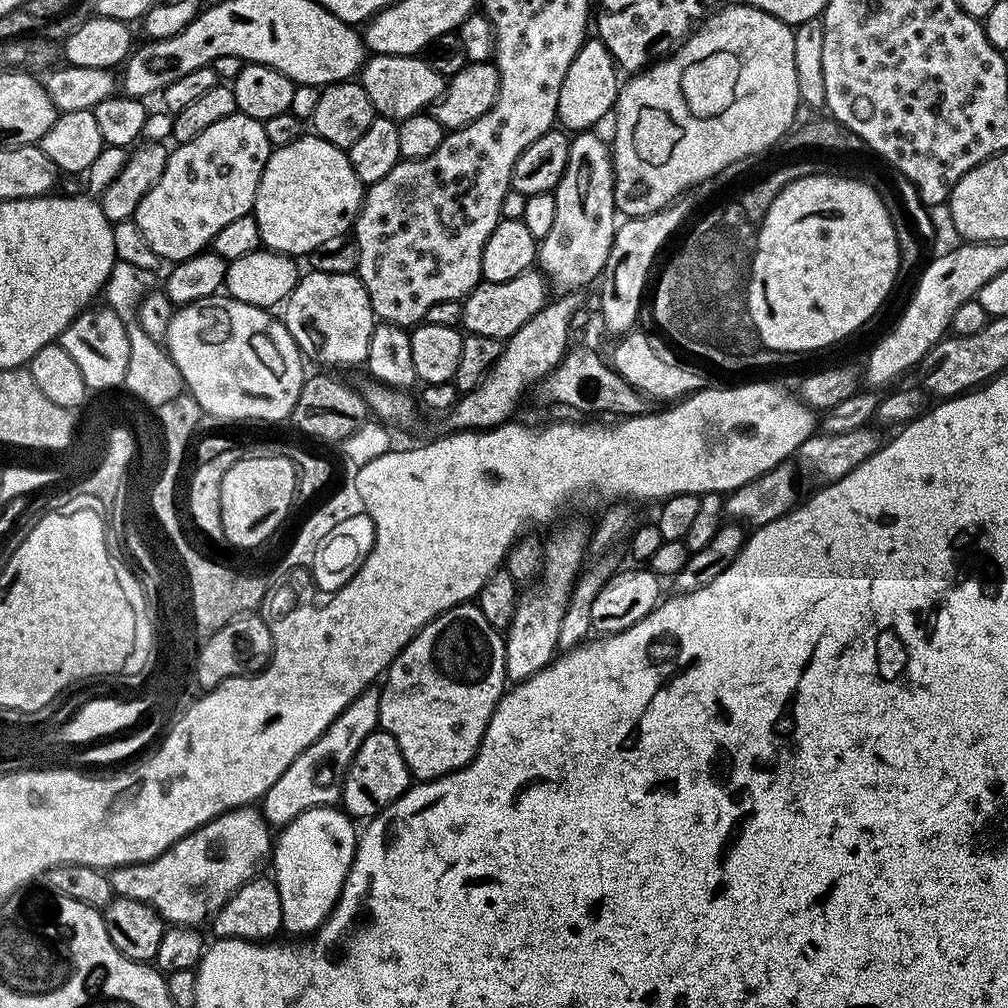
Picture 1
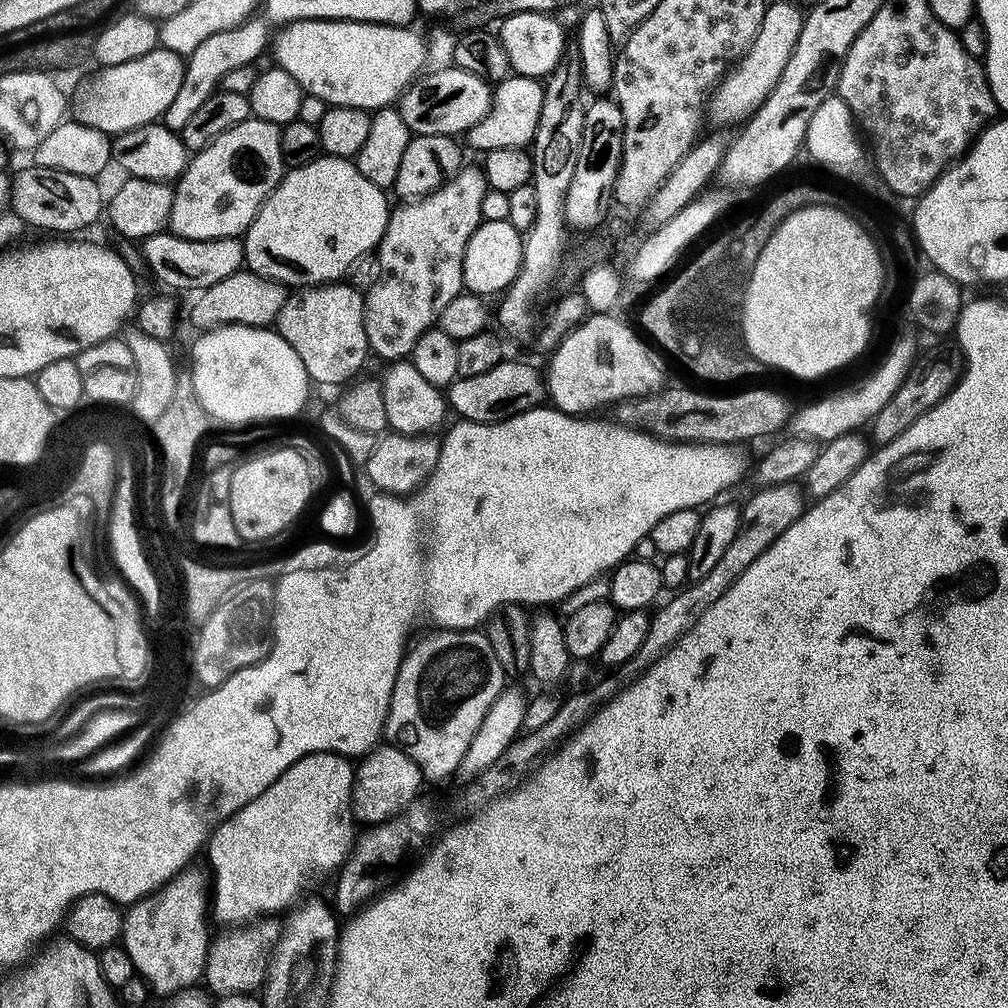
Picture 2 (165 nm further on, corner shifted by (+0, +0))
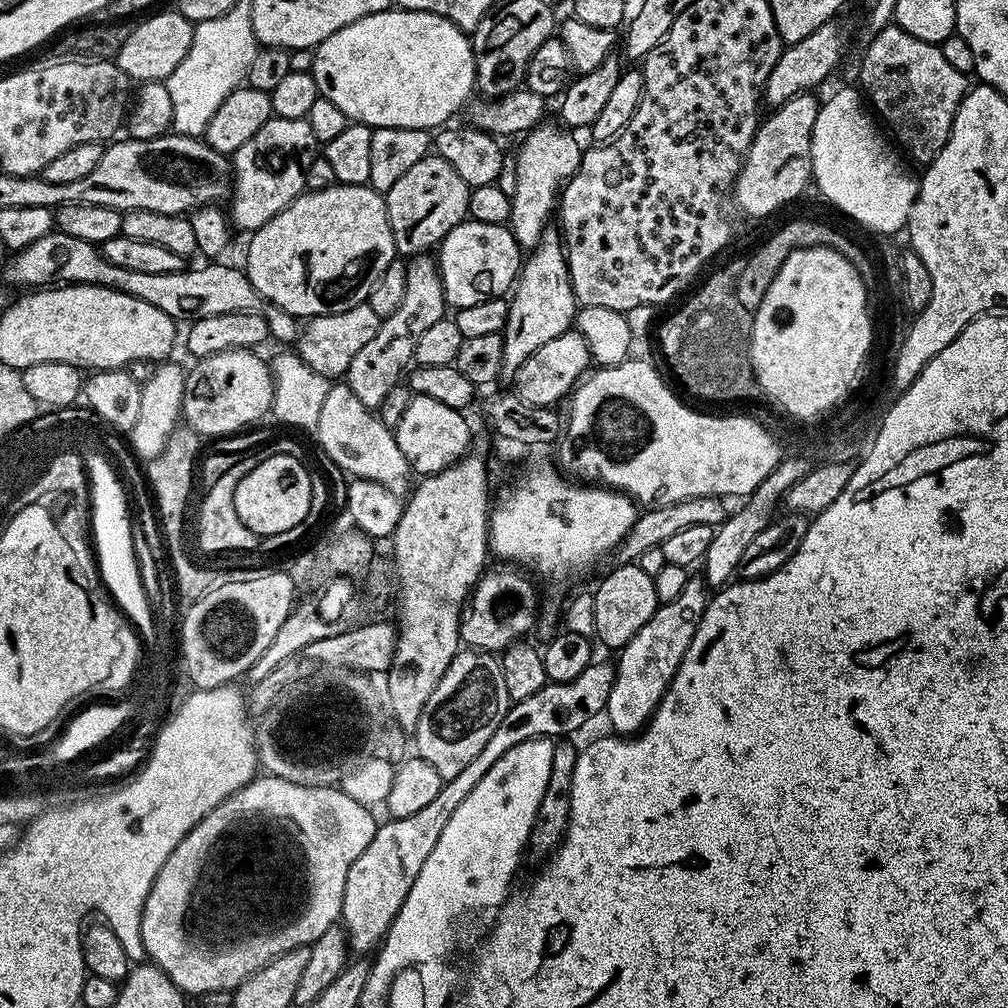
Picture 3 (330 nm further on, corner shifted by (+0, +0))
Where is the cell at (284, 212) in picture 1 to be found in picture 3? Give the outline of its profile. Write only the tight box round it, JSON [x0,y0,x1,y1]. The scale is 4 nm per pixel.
[242,182,398,318]

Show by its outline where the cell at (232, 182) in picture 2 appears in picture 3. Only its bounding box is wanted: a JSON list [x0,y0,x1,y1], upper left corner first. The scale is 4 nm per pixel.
[230,118,313,234]

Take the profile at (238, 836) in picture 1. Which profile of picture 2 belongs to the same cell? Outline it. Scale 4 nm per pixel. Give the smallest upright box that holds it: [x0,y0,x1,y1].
[122,866,210,998]

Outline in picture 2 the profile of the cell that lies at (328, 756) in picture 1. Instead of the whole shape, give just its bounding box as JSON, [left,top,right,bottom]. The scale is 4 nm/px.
[206,752,360,926]

